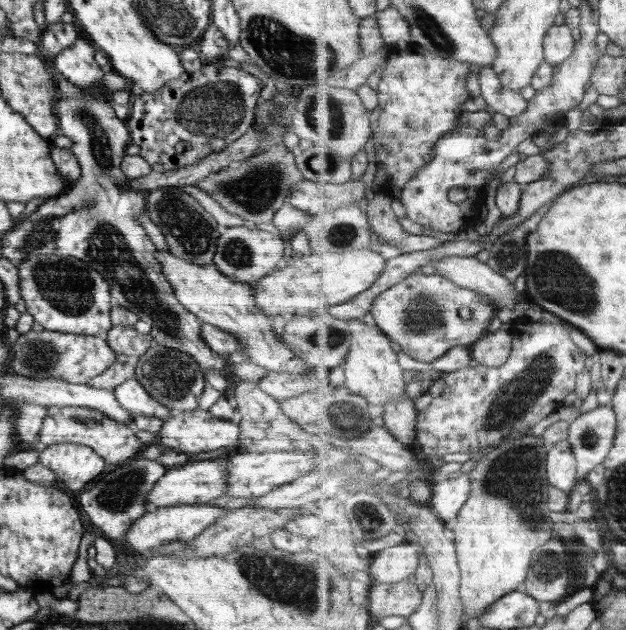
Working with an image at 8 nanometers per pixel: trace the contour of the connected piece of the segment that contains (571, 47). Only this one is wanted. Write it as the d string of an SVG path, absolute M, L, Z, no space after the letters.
M563 21L556 25L546 39L546 53L548 62L559 66L570 60L578 49L579 37L569 24Z

